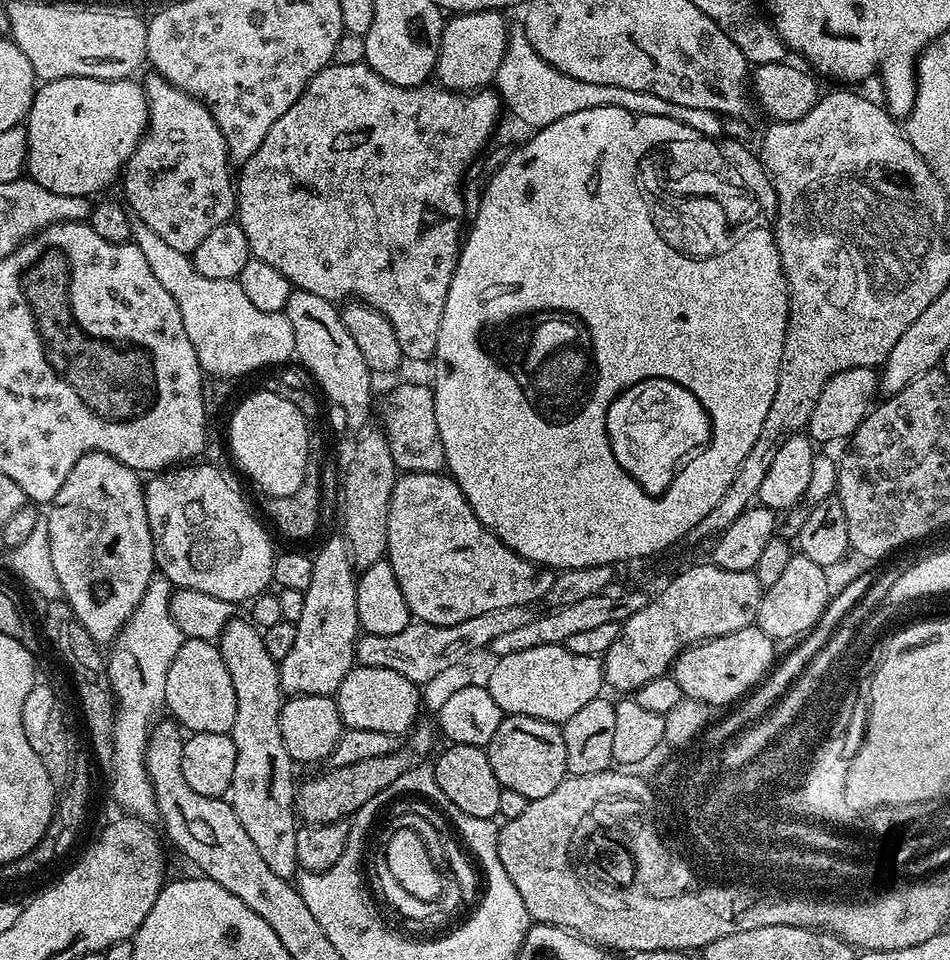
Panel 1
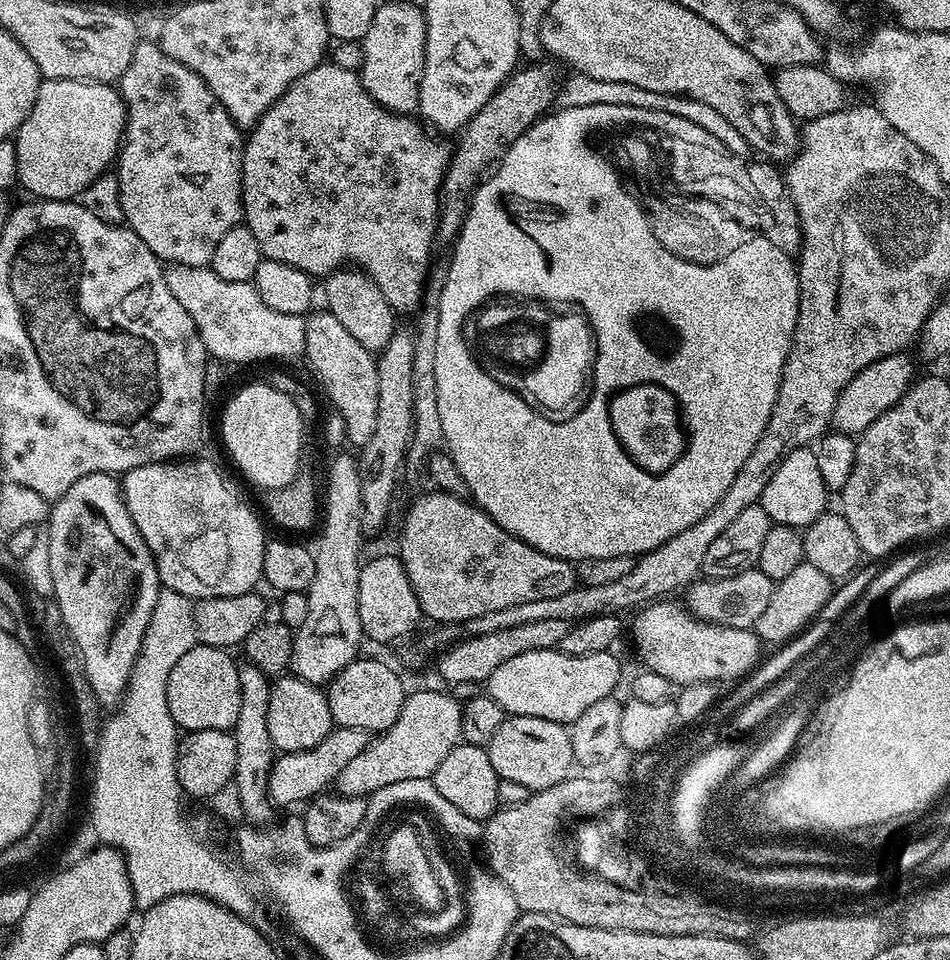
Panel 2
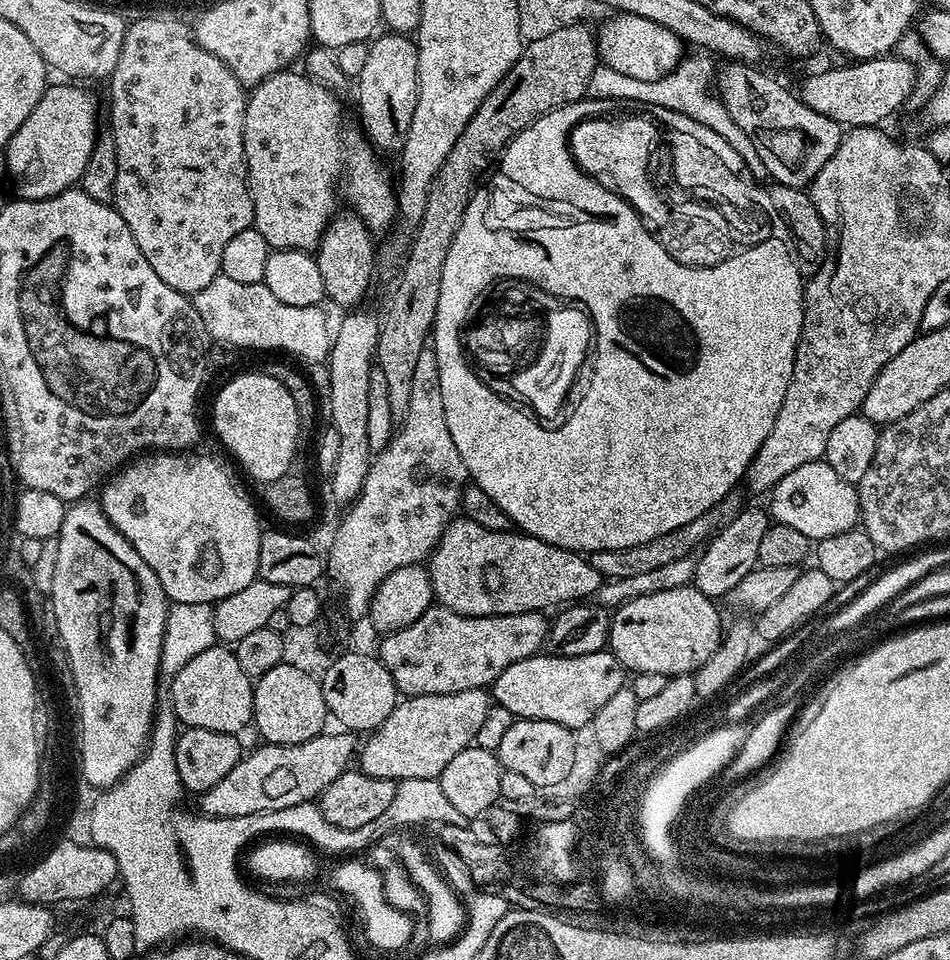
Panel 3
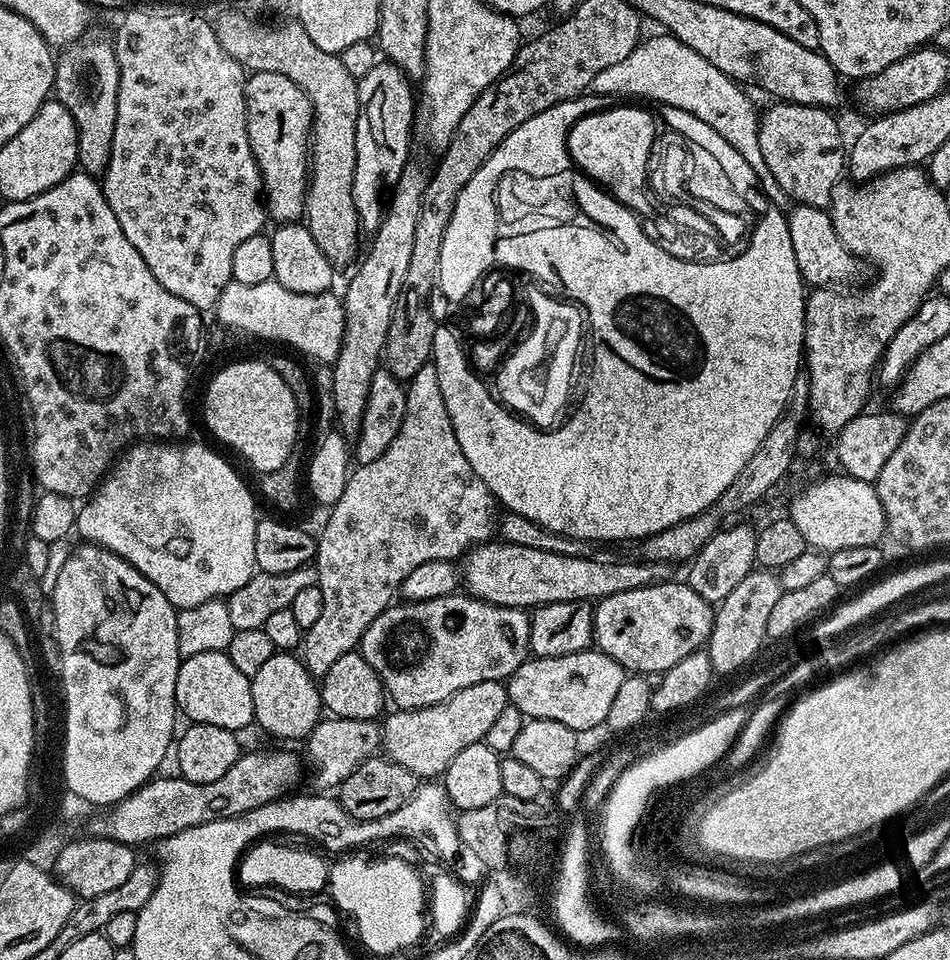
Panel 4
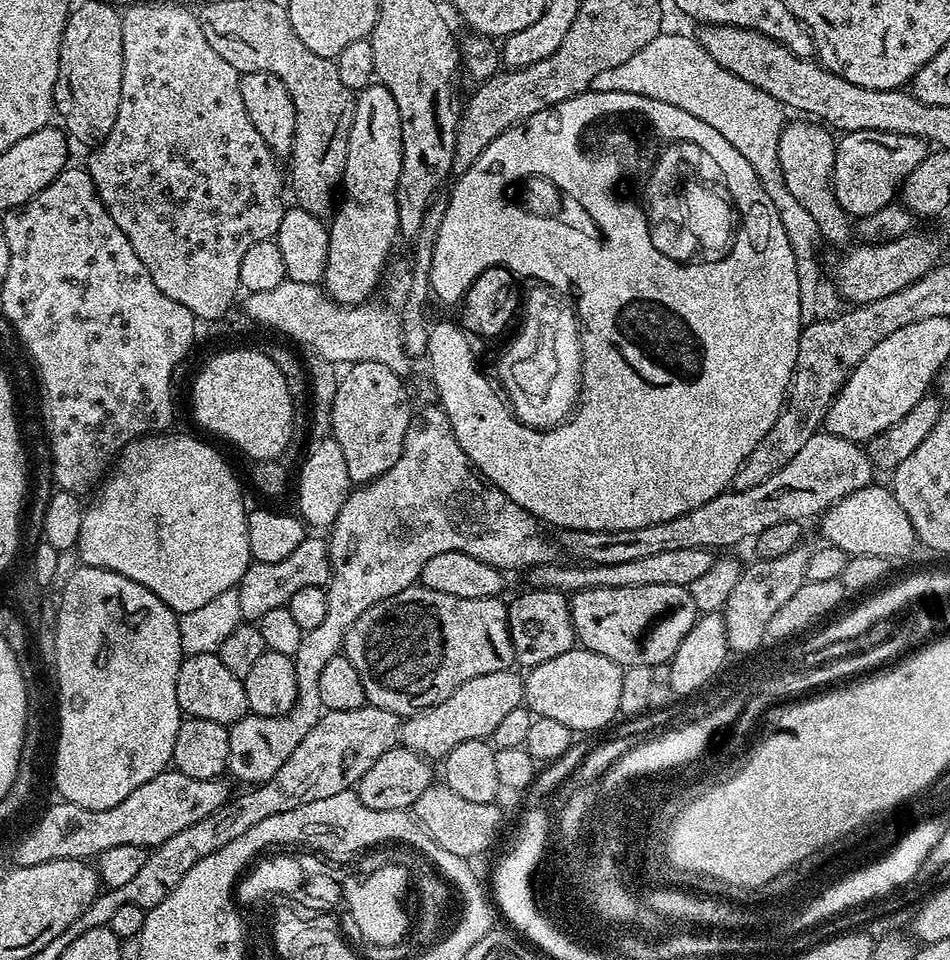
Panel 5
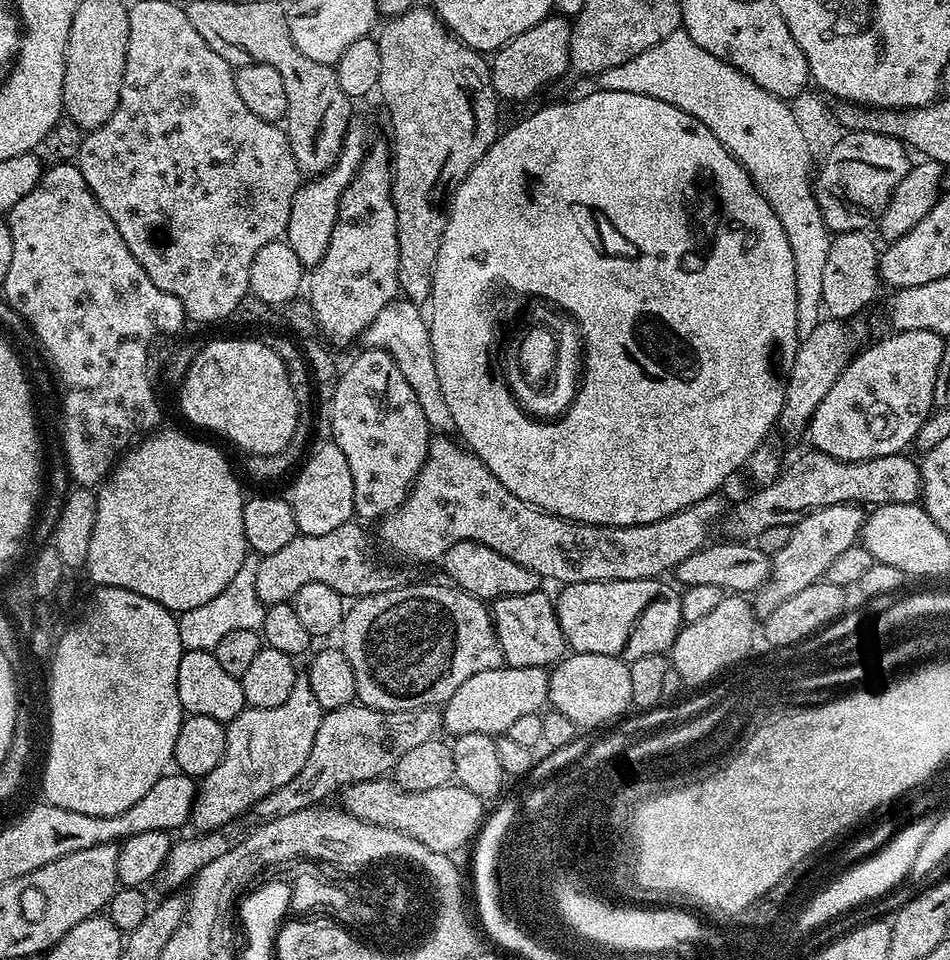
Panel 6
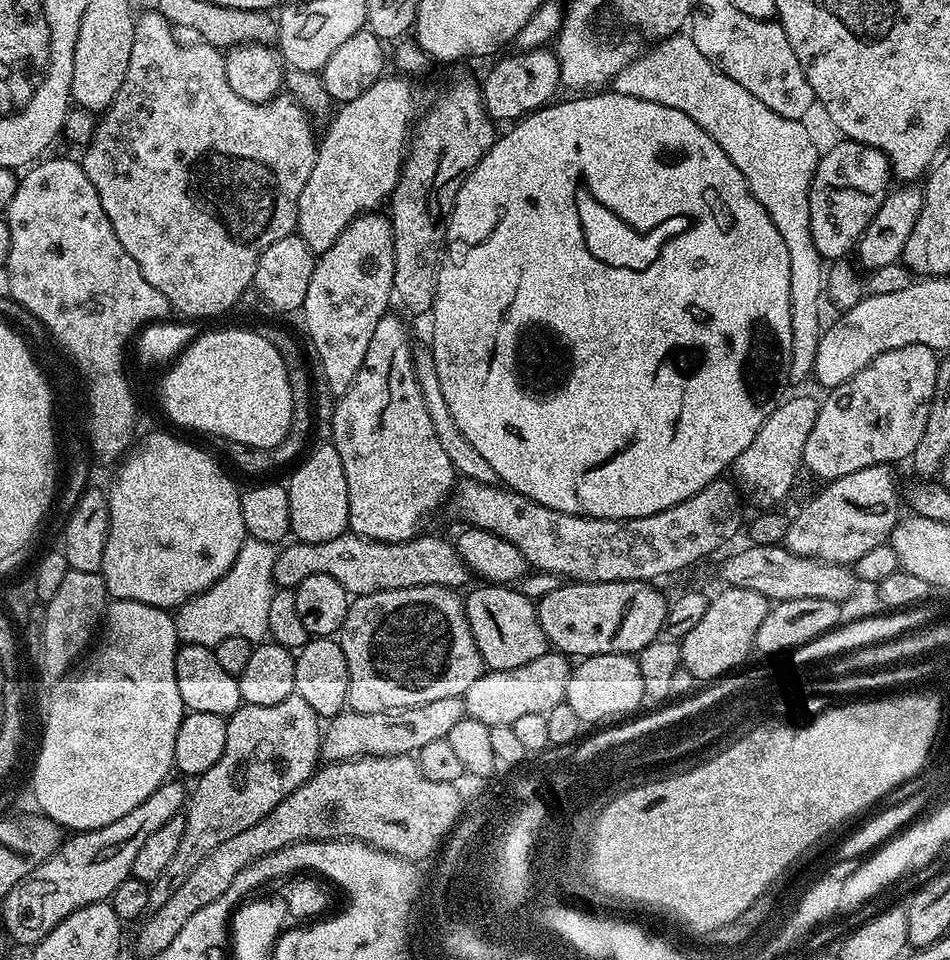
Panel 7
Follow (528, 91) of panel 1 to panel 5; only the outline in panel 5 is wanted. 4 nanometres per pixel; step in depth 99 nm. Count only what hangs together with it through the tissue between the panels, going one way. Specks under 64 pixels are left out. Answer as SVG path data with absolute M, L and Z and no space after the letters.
M661 34L654 42L642 46L638 54L633 54L627 62L614 66L610 70L602 70L598 78L594 78L591 91L622 90L622 94L642 94L646 98L658 98L658 102L670 102L670 106L678 106L694 118L702 118L718 134L723 134L754 166L754 174L762 182L766 194L770 194L770 202L778 209L778 218L782 218L782 230L786 230L786 238L790 238L790 250L794 250L794 262L798 270L798 302L800 303L801 321L811 322L817 319L816 303L820 300L820 260L816 257L816 247L822 244L820 227L809 214L786 190L784 175L778 162L778 142L786 123L786 109L766 90L758 90L758 86L750 86L750 82L742 82L730 70L718 66L710 54L700 45L699 39L688 36L667 36Z

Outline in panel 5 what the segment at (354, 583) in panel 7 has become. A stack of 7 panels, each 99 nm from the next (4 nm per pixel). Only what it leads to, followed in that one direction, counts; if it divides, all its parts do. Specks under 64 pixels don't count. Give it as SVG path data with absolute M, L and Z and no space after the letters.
M312 534L305 535L304 541L296 547L282 562L253 562L249 564L246 574L242 574L235 590L238 602L242 605L242 617L248 622L258 622L262 614L275 608L283 608L294 598L298 590L305 586L324 588L332 578L332 563L328 557L328 546Z

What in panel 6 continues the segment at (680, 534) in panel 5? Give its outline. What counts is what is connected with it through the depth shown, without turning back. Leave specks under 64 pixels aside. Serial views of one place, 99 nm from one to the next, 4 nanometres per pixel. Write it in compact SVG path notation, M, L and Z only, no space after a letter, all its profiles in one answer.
M808 450L775 480L755 489L753 496L740 500L723 513L724 536L730 540L752 542L770 526L793 525L814 510L835 504L914 504L921 499L920 466L908 454L883 456L873 460L839 460Z

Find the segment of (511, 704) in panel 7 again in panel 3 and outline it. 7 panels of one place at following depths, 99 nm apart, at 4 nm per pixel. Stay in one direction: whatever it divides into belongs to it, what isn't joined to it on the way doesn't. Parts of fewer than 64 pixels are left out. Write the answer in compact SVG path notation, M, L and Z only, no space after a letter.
M483 688L462 690L458 694L426 694L401 699L386 718L384 725L367 737L368 745L365 748L363 745L359 749L359 771L370 774L374 778L386 778L397 782L437 779L442 774L442 770L446 770L446 766L454 758L454 754L458 754L475 741L478 730L482 730L482 726L486 722L489 707L490 696Z

